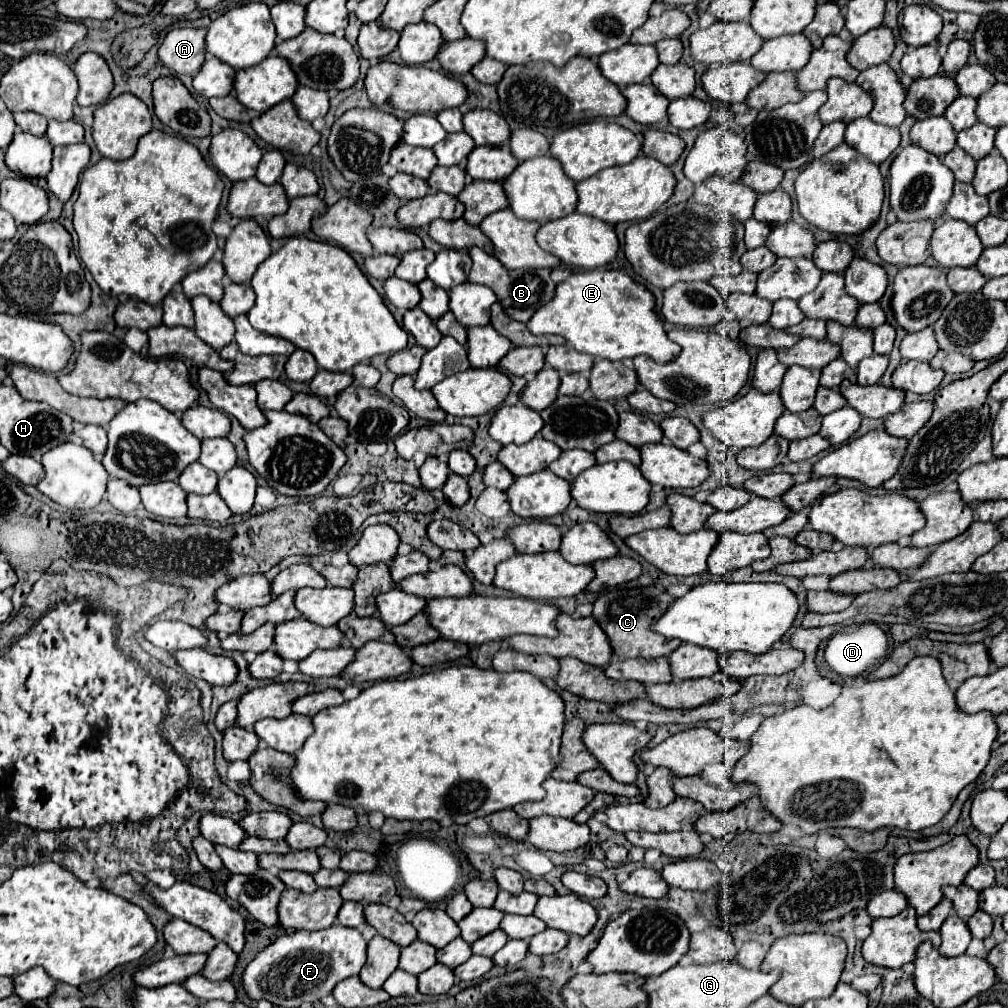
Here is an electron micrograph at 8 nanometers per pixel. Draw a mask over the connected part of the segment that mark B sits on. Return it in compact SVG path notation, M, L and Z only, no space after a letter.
M471 247L469 249L469 255L473 259L473 267L471 267L471 273L469 273L469 281L471 283L481 283L481 285L487 285L495 291L499 303L503 305L503 311L515 319L515 321L523 321L527 323L531 319L531 315L541 307L545 305L547 301L551 301L555 297L555 283L551 281L549 277L549 269L531 269L529 271L509 271L505 269L495 257L487 255L483 249L479 247Z

